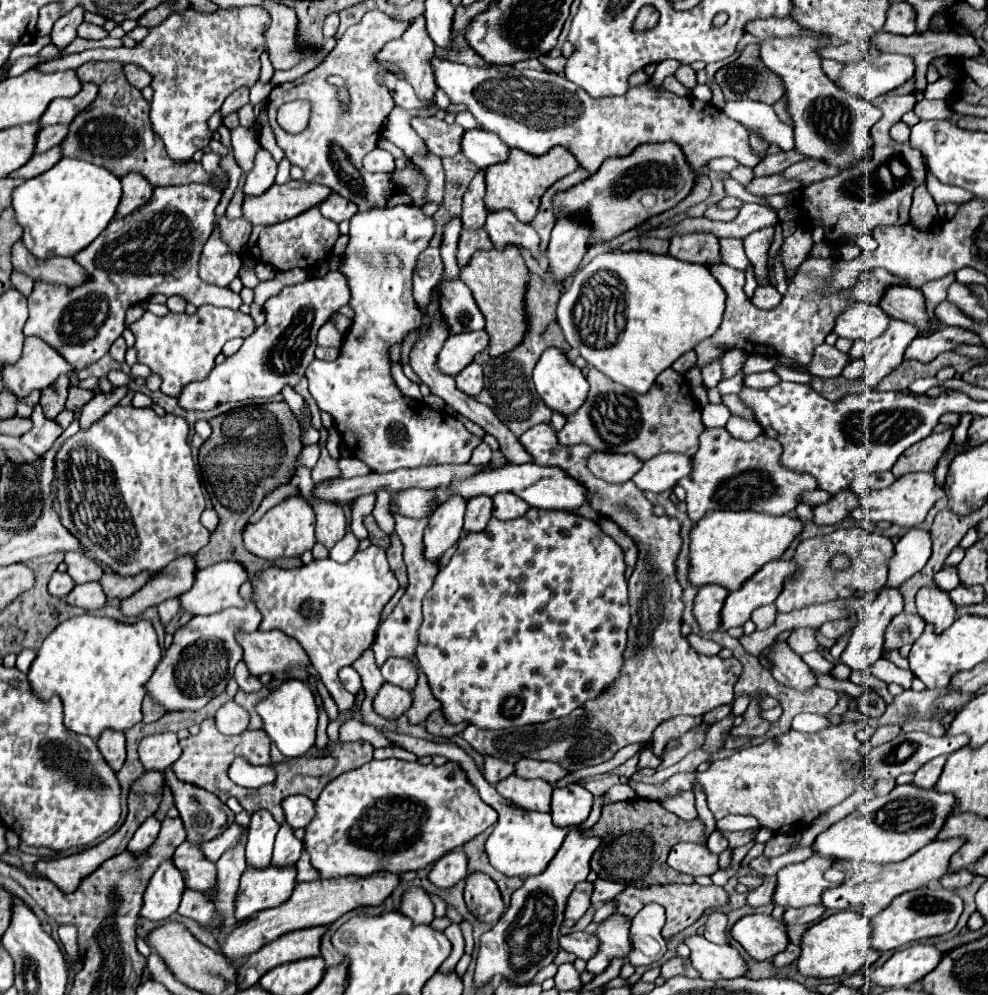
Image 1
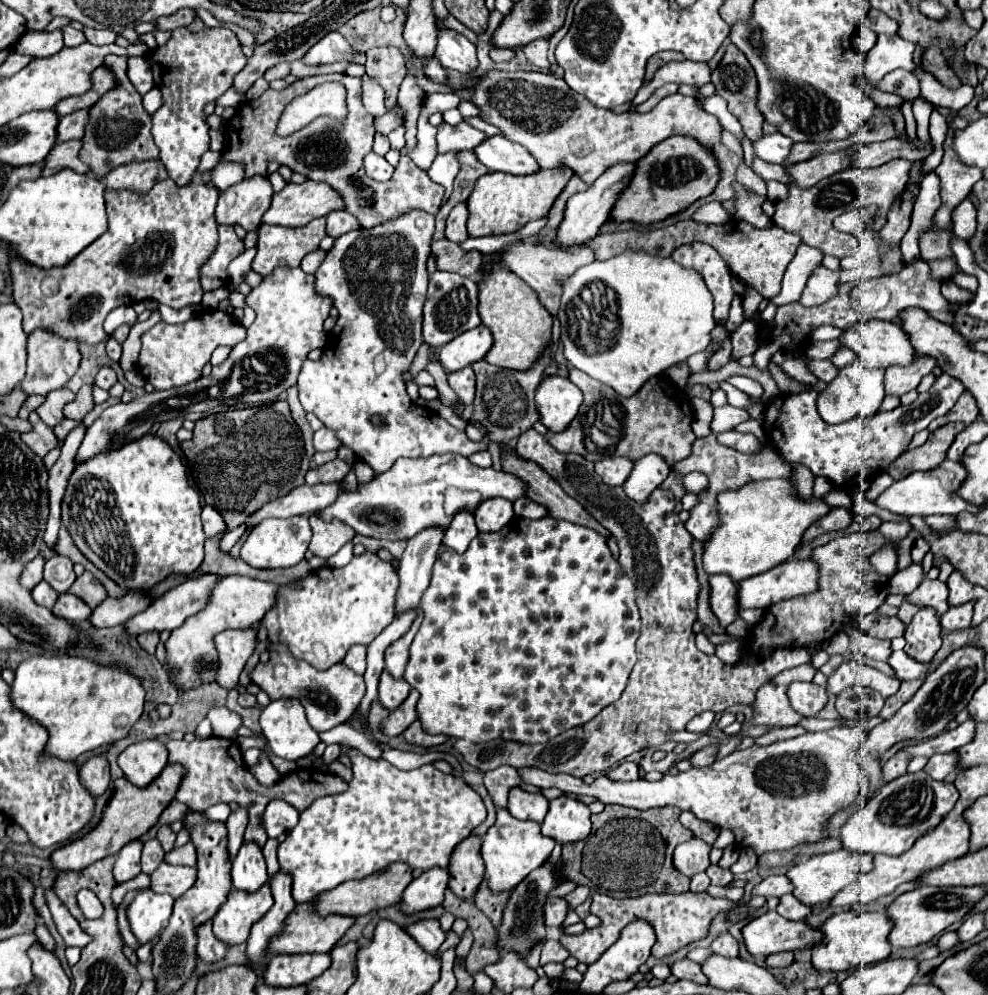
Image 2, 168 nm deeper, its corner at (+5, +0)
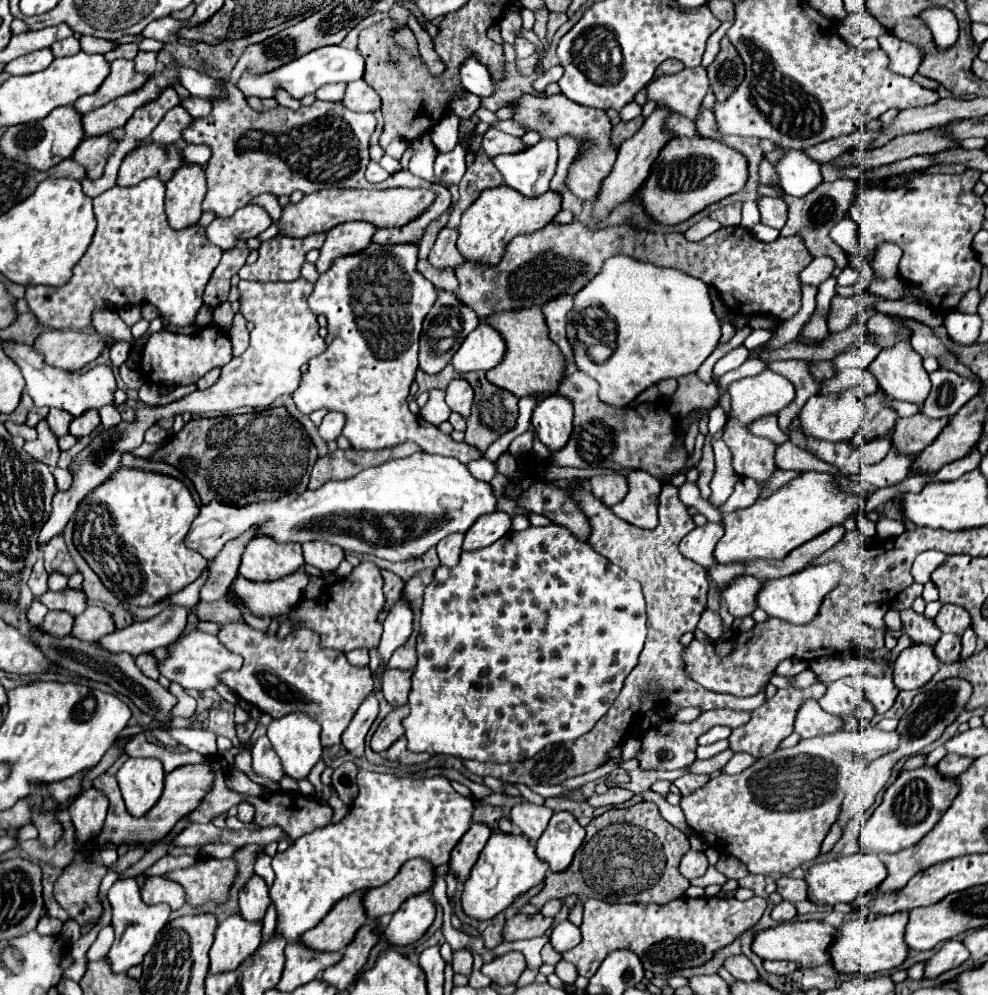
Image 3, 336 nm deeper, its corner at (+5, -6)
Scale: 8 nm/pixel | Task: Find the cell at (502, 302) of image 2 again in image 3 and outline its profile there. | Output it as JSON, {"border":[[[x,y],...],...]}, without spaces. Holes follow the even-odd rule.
{"border":[[[539,306],[495,312],[487,316],[487,324],[499,330],[507,344],[507,352],[501,364],[497,364],[487,372],[489,382],[509,392],[515,392],[515,396],[527,396],[527,394],[547,396],[557,392],[557,384],[559,380],[563,380],[563,372],[565,372],[565,358],[549,338],[549,328],[545,324],[545,318]]]}

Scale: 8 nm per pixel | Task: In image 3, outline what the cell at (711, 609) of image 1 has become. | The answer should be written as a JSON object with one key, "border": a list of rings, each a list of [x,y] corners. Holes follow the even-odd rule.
{"border":[[[737,576],[723,592],[721,598],[733,618],[745,618],[751,616],[751,612],[757,608],[755,594],[761,588],[761,580],[755,576]]]}

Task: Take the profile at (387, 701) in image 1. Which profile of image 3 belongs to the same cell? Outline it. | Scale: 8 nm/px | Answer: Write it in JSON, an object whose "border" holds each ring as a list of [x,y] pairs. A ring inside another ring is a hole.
{"border":[[[385,668],[383,676],[381,676],[381,694],[385,696],[385,700],[393,708],[399,708],[399,706],[407,704],[409,688],[411,688],[411,670],[409,672],[399,672],[399,670]]]}

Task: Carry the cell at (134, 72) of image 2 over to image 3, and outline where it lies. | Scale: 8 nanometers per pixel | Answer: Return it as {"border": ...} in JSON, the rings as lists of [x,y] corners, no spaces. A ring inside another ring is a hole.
{"border":[[[139,52],[135,58],[135,70],[145,74],[147,80],[157,72],[157,60],[155,60],[155,52]]]}

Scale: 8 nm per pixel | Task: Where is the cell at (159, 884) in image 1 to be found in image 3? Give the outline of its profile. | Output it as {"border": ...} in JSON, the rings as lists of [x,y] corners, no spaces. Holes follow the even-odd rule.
{"border":[[[119,878],[109,890],[109,902],[113,908],[111,924],[115,928],[115,942],[113,942],[107,956],[111,960],[113,972],[127,972],[131,966],[143,962],[143,956],[153,946],[157,934],[169,922],[171,909],[165,903],[155,904],[155,906],[145,904],[141,899],[140,888],[134,878]],[[125,900],[127,900],[127,906],[125,906]]]}

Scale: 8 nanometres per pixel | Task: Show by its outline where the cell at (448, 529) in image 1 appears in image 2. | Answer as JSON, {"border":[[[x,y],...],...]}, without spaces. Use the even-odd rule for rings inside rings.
{"border":[[[427,528],[407,542],[399,564],[399,590],[395,596],[395,616],[415,610],[421,594],[429,586],[431,570],[437,560],[437,548],[441,546],[443,530]]]}

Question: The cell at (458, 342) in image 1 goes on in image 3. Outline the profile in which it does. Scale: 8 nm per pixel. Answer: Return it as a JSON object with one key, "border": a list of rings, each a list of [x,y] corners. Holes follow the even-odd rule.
{"border":[[[481,322],[461,344],[461,348],[451,358],[453,368],[459,374],[473,370],[491,370],[501,362],[505,354],[505,342],[497,330]]]}

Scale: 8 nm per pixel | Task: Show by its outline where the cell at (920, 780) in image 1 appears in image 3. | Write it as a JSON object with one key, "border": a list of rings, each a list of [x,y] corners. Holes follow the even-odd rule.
{"border":[[[947,754],[939,764],[937,764],[937,772],[945,778],[955,778],[961,772],[965,772],[971,766],[971,758],[967,756],[959,756],[959,754]]]}

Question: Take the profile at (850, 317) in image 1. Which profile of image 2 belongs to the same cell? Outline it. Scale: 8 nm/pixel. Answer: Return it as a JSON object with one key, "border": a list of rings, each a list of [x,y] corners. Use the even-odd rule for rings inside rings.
{"border":[[[869,320],[869,322],[859,322],[857,326],[851,326],[847,330],[843,330],[841,342],[845,346],[849,346],[851,350],[855,350],[855,354],[863,360],[863,364],[867,368],[889,368],[889,366],[909,366],[915,360],[915,348],[911,346],[907,332],[893,322],[885,322],[885,320]]]}

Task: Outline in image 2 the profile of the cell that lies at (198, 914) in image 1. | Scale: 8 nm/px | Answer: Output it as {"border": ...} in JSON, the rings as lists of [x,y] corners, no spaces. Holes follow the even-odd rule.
{"border":[[[205,922],[203,926],[199,926],[195,934],[197,934],[197,940],[199,940],[199,944],[197,944],[197,954],[199,954],[199,958],[201,958],[203,962],[215,964],[215,962],[219,962],[219,960],[225,956],[227,946],[213,936],[213,932],[211,932],[211,922]]]}

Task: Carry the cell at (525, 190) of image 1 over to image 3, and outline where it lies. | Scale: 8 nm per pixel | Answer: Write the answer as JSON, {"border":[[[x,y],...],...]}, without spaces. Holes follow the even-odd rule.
{"border":[[[509,186],[487,188],[481,192],[479,200],[475,200],[475,204],[471,204],[471,208],[467,208],[463,212],[461,224],[459,224],[457,248],[465,256],[465,260],[497,264],[501,260],[507,244],[515,236],[541,230],[561,210],[561,202],[563,202],[563,194],[553,192],[553,190],[549,190],[547,194],[541,194],[541,196],[527,198]]]}

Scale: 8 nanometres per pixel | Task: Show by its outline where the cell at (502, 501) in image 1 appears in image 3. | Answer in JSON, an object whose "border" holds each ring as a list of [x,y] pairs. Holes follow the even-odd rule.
{"border":[[[497,510],[491,514],[483,514],[465,532],[463,550],[485,548],[485,546],[493,544],[495,540],[499,540],[501,536],[505,536],[509,530],[511,530],[511,516],[507,512]]]}

